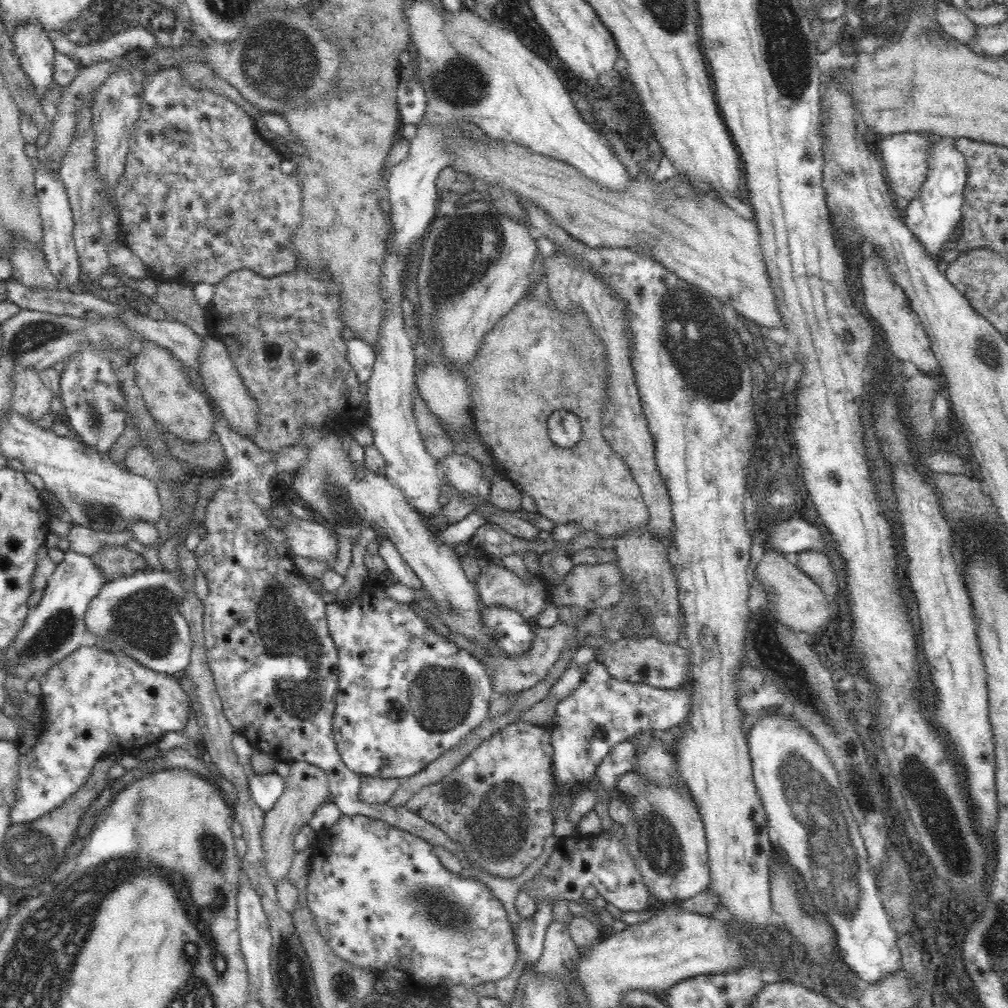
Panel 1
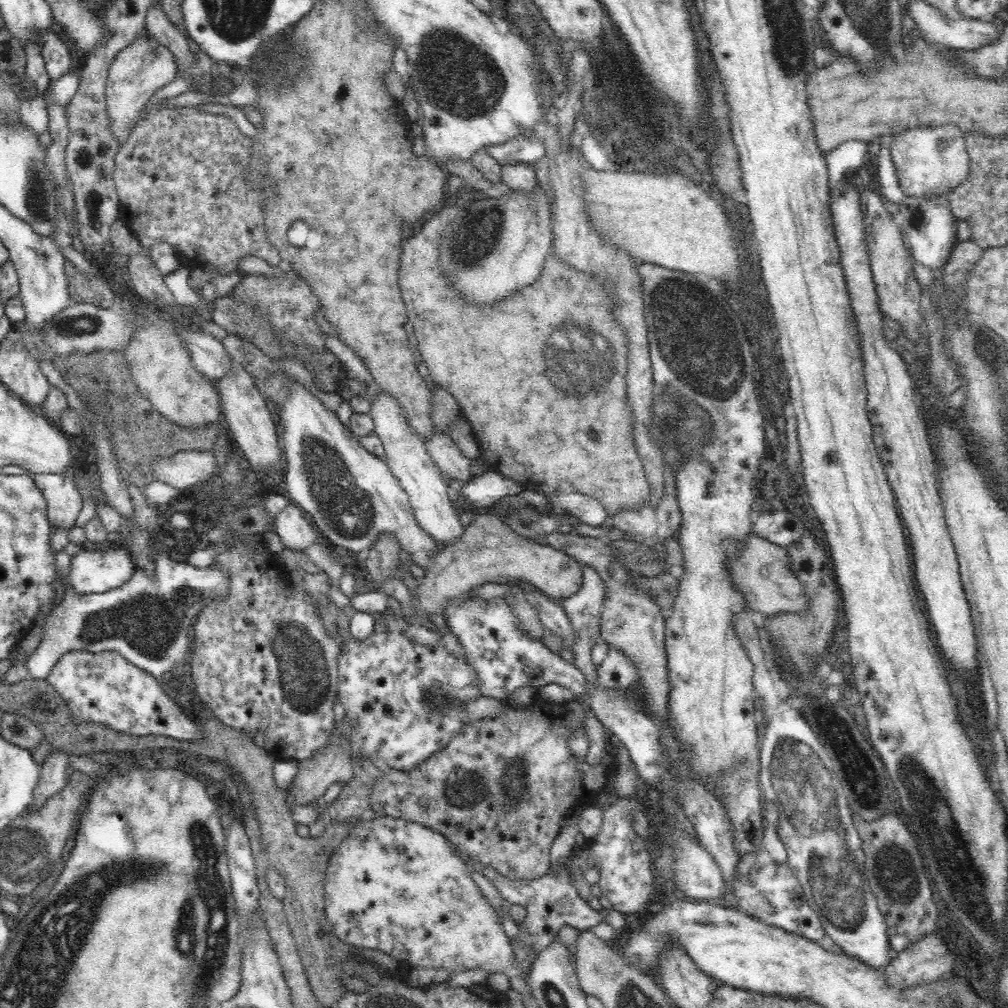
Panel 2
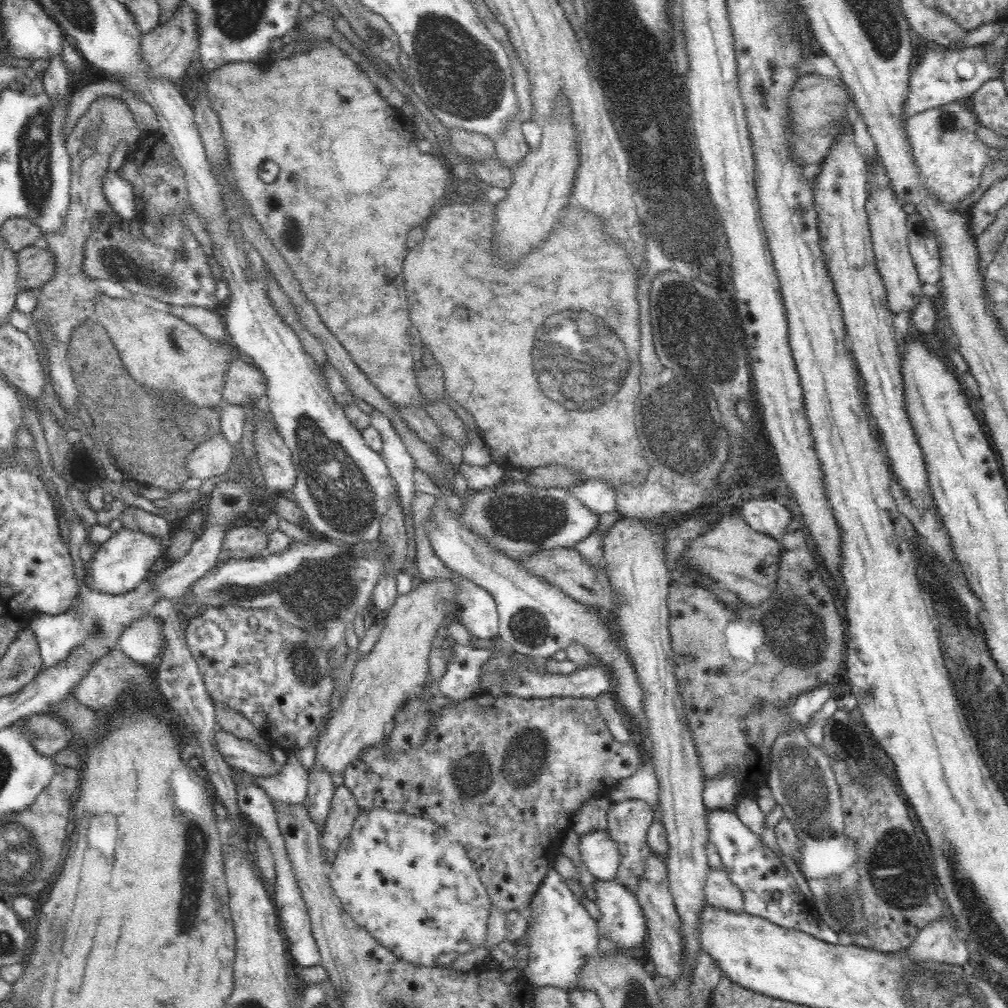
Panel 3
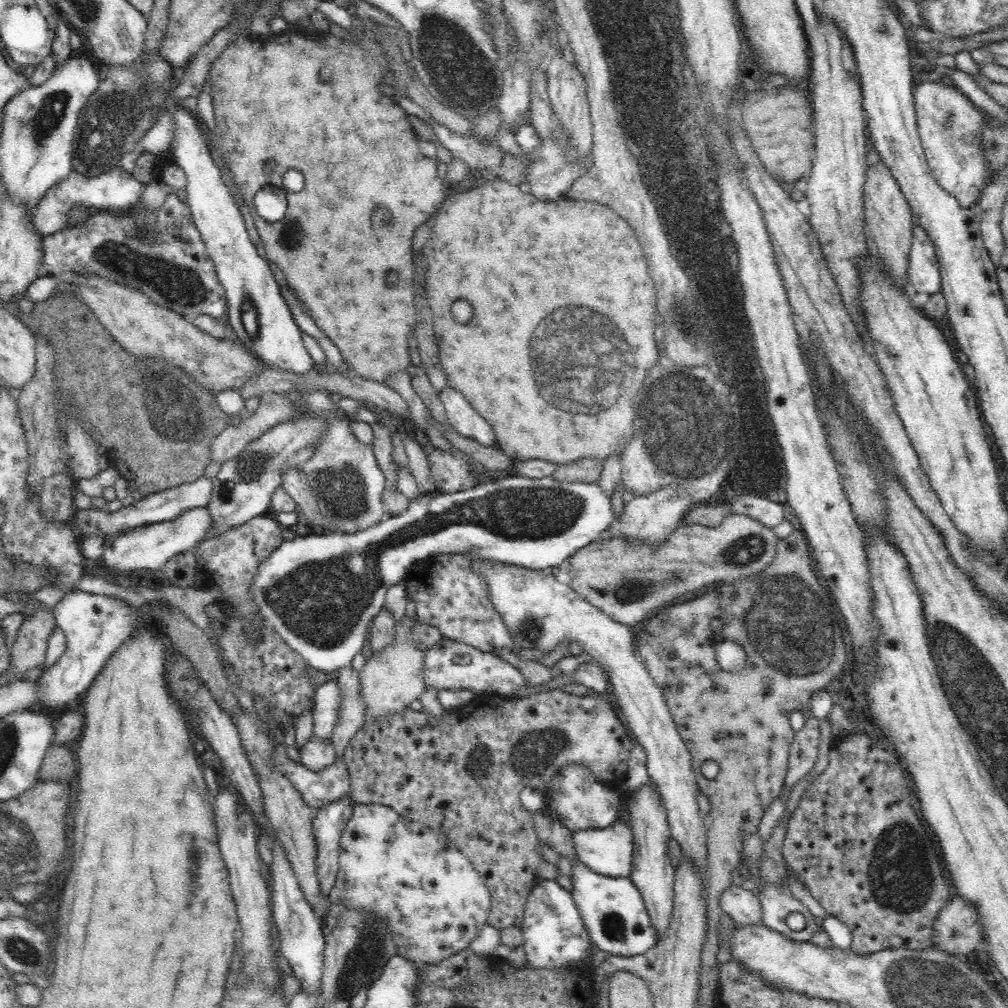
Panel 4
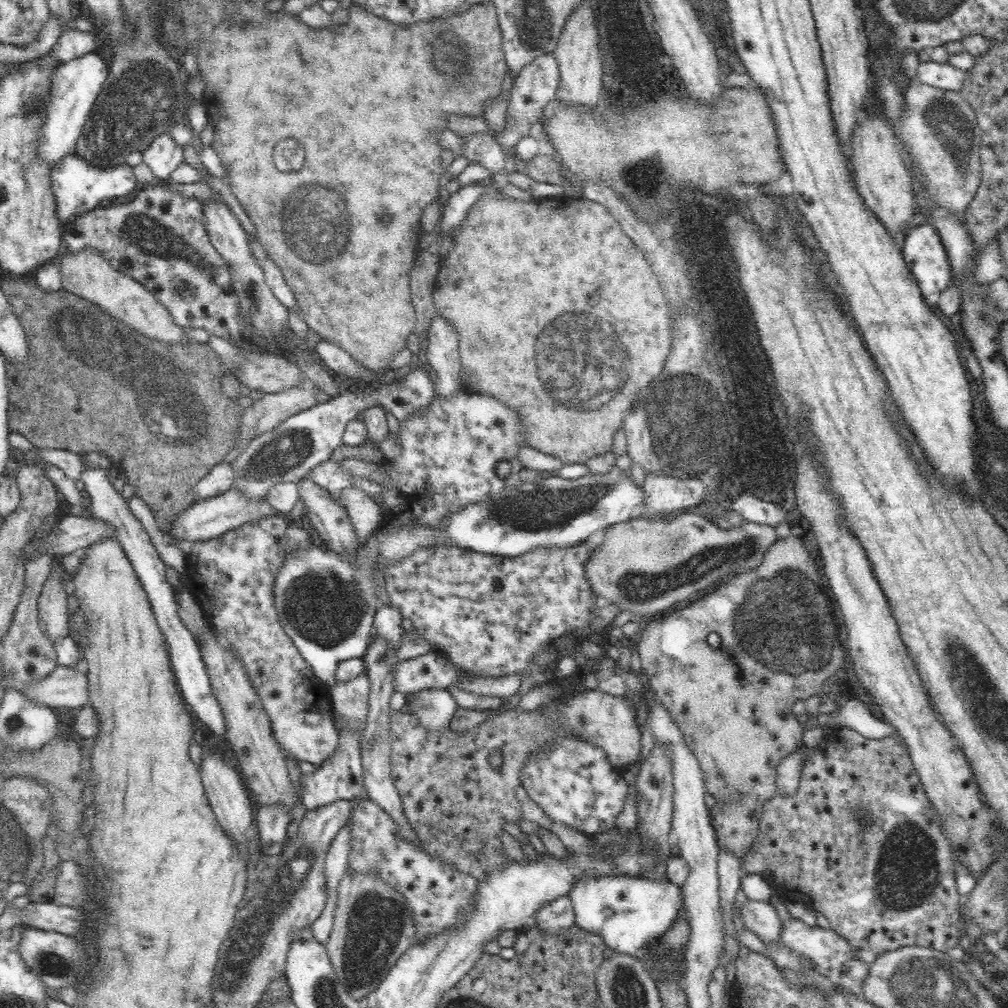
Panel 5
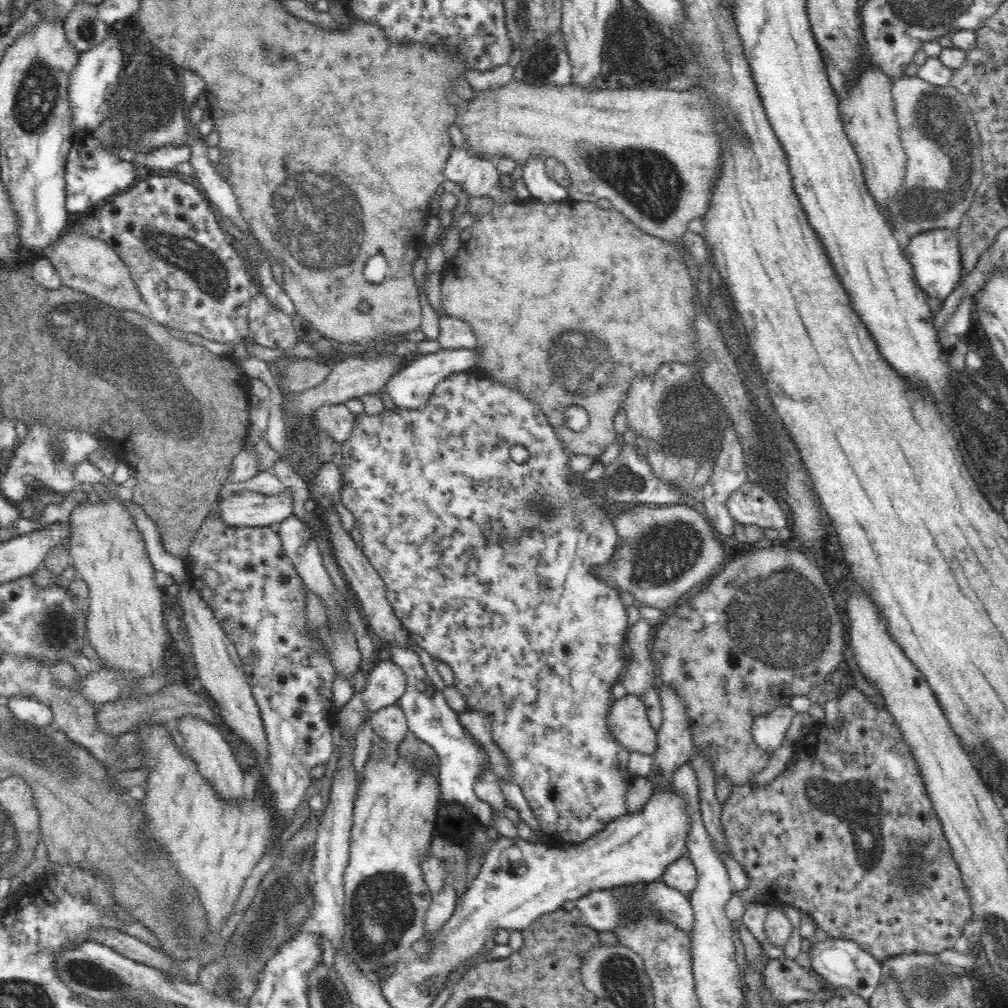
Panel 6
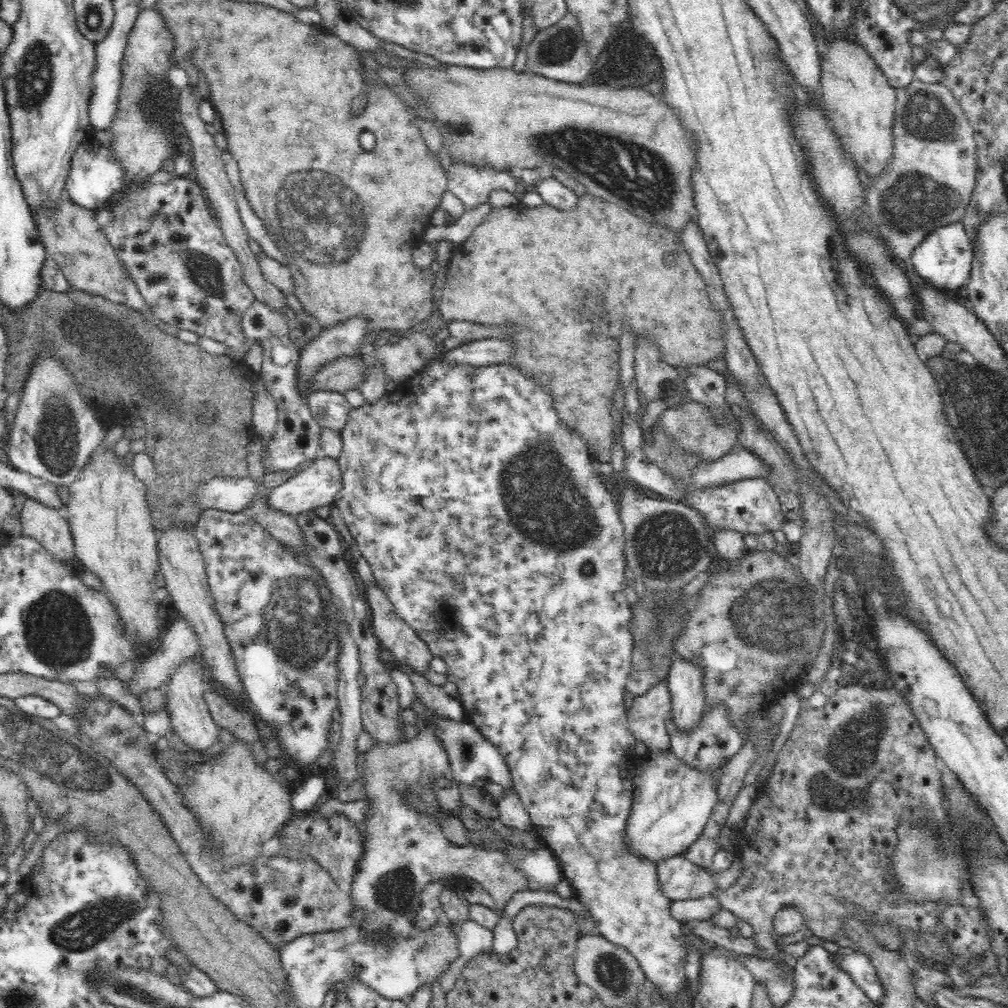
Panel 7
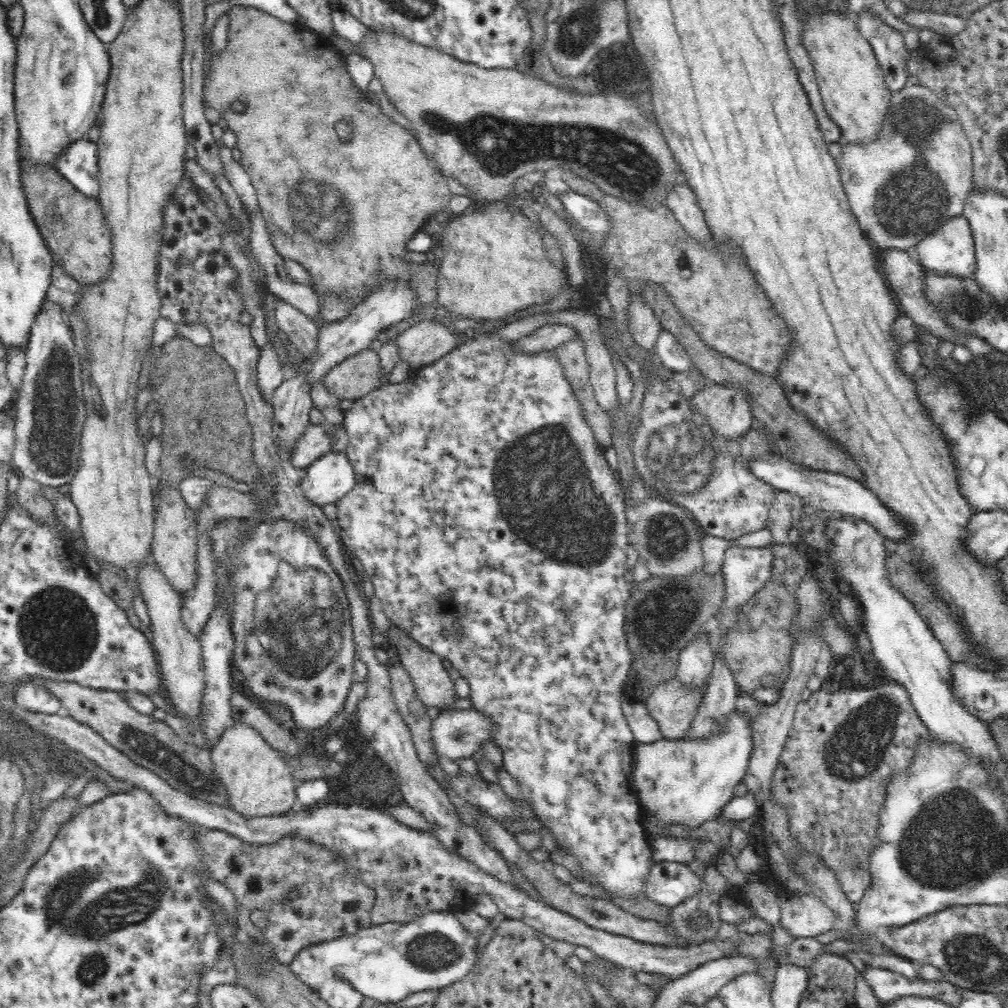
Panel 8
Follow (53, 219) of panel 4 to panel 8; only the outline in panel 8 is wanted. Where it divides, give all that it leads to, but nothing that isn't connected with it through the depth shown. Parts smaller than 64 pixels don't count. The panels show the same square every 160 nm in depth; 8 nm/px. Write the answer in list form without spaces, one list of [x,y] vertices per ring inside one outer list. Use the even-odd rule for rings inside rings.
[[[87,138],[72,143],[57,159],[55,168],[79,192],[90,198],[99,199],[97,144]]]

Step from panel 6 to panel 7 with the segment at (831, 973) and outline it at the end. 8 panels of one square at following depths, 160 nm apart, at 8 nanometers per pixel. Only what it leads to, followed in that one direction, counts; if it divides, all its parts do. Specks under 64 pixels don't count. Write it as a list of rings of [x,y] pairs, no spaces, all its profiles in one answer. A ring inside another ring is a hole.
[[[844,951],[831,955],[833,962],[837,962],[853,978],[864,994],[878,1005],[883,995],[882,983],[878,980],[877,970],[872,965],[870,957],[862,951]]]

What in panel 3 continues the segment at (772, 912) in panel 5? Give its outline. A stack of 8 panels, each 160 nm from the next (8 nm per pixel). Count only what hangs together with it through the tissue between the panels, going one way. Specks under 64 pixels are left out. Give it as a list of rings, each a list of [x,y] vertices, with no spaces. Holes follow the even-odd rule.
[[[710,867],[709,872],[704,887],[705,904],[736,913],[744,911],[742,891],[730,881],[725,869]]]

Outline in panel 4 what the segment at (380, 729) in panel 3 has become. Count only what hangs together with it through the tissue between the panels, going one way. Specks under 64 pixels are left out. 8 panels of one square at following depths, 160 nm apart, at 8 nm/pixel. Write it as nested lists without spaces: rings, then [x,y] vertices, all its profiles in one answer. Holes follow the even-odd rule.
[[[404,616],[396,624],[394,642],[378,651],[376,656],[368,656],[362,672],[359,672],[362,681],[361,697],[366,707],[365,724],[370,720],[381,720],[384,714],[390,712],[402,713],[413,700],[419,699],[420,695],[426,692],[423,676],[425,651],[416,647],[412,637],[412,628],[416,628],[418,624],[417,616]]]

